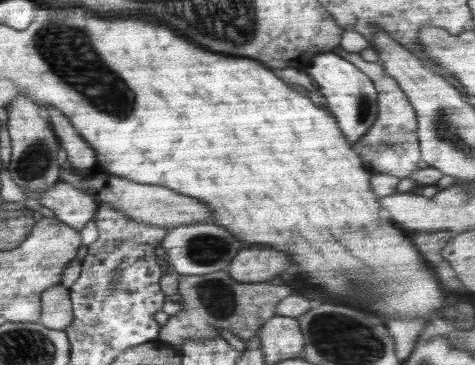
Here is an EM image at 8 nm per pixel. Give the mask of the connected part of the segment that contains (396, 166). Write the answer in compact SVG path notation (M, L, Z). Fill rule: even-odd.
M341 45L336 46L332 53L347 59L363 71L372 80L377 91L378 115L372 127L359 139L359 142L354 142L351 147L361 159L362 167L371 175L386 173L399 177L400 180L414 174L420 169L418 161L421 158L421 151L417 136L416 112L408 101L408 96L380 63L365 61L359 53L345 51Z

